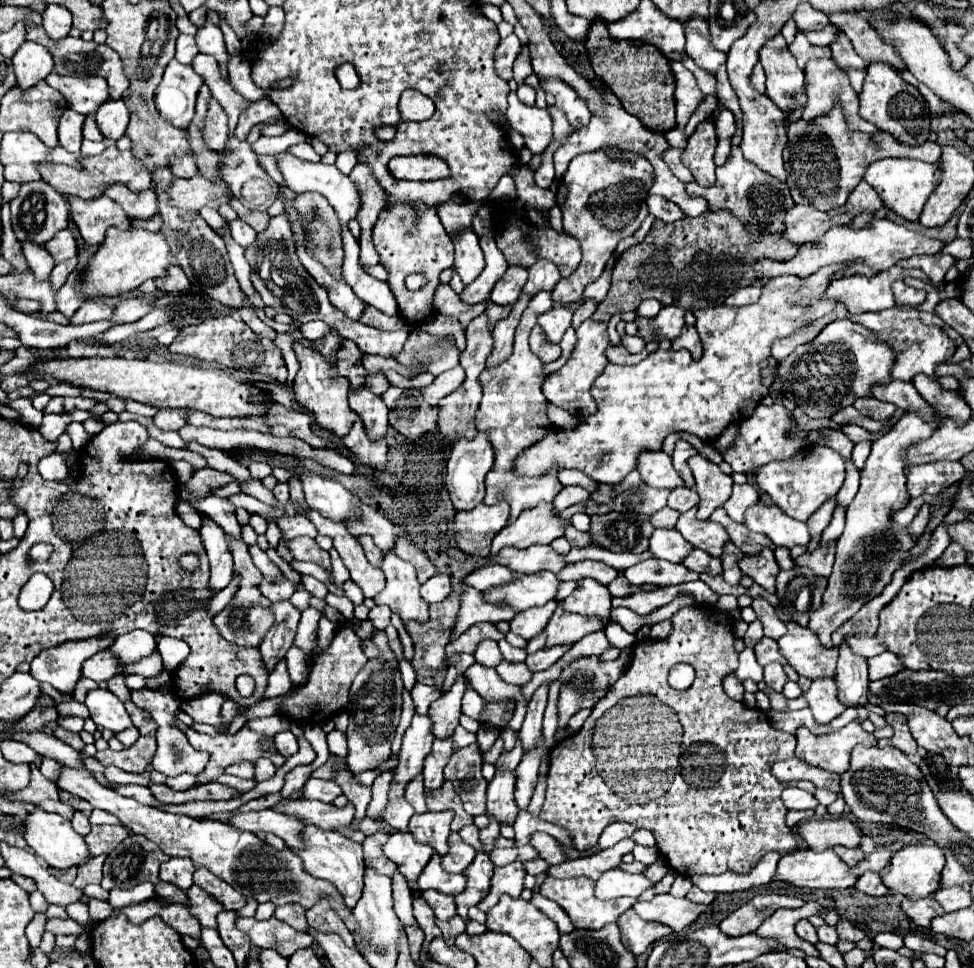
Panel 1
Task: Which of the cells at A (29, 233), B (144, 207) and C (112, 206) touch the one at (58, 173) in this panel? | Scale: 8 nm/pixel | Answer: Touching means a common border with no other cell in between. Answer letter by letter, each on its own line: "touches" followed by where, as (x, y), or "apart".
A: touches (54, 187)
B: touches (127, 187)
C: touches (85, 198)

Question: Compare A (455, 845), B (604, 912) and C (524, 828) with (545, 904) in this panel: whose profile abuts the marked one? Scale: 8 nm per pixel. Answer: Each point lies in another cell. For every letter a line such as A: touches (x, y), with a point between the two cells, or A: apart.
A: apart
B: touches (559, 905)
C: apart

